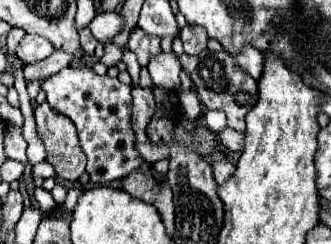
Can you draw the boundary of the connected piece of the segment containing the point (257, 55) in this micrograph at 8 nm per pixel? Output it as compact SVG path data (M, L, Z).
M246 45L246 49L242 49L242 53L234 55L234 59L246 73L250 73L254 79L260 79L262 71L264 71L264 53L262 51Z

